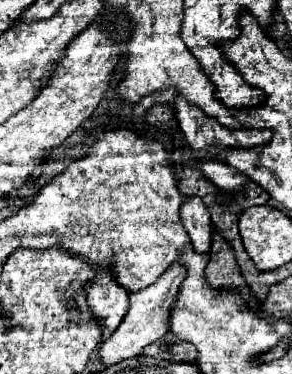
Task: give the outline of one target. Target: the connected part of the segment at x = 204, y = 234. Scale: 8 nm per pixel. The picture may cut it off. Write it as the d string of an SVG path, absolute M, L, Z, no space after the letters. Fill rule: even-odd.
M189 197L181 205L181 221L191 239L193 249L197 249L197 253L209 253L213 227L211 227L209 211L199 197Z

